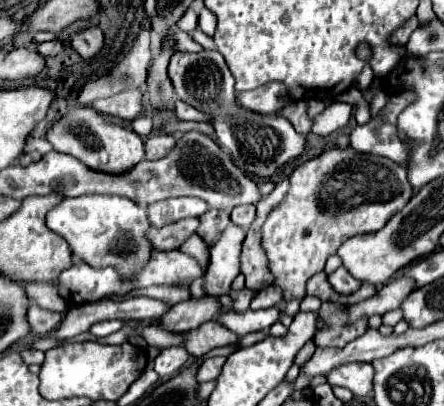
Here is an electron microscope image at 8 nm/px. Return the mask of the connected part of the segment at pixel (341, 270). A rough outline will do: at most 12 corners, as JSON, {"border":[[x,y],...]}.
{"border":[[338,267],[328,275],[328,283],[340,295],[350,295],[362,285]]}

